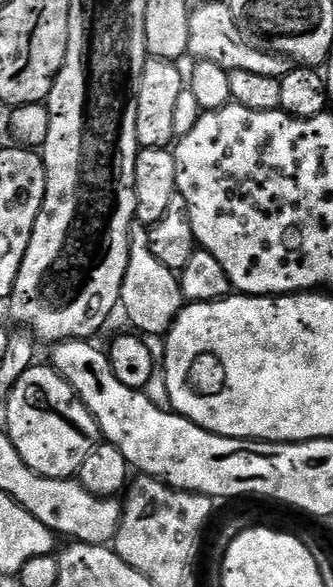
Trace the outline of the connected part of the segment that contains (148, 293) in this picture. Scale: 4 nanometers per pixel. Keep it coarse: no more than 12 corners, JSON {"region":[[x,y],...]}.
{"region":[[130,228],[120,301],[135,333],[165,337],[182,313],[182,282]]}

